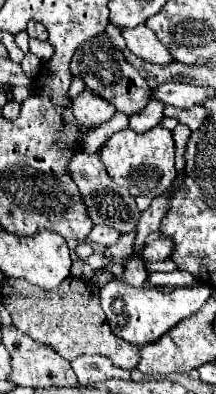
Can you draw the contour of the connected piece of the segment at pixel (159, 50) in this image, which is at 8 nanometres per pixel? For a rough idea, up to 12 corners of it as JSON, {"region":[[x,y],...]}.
{"region":[[148,26],[122,30],[132,54],[152,64],[172,64],[174,56]]}

